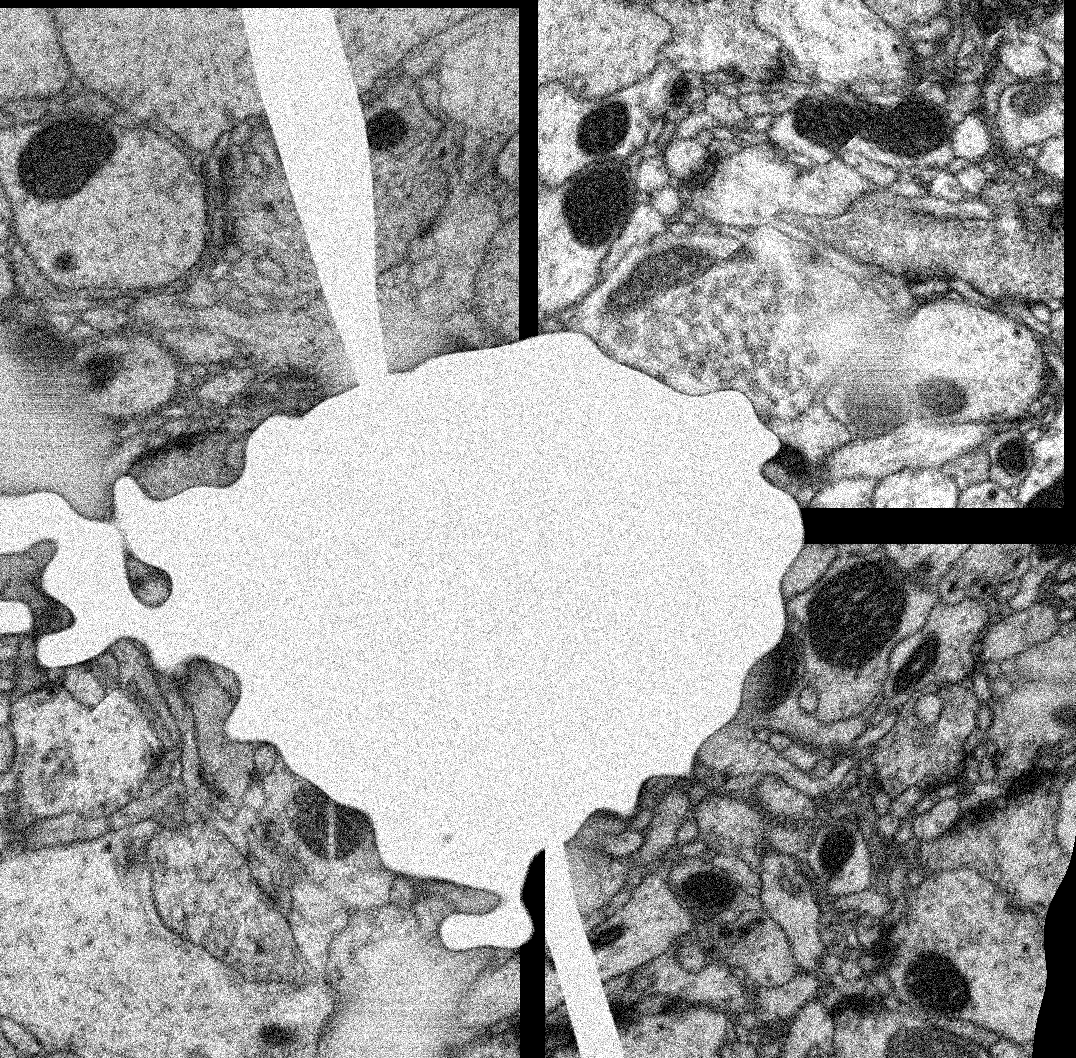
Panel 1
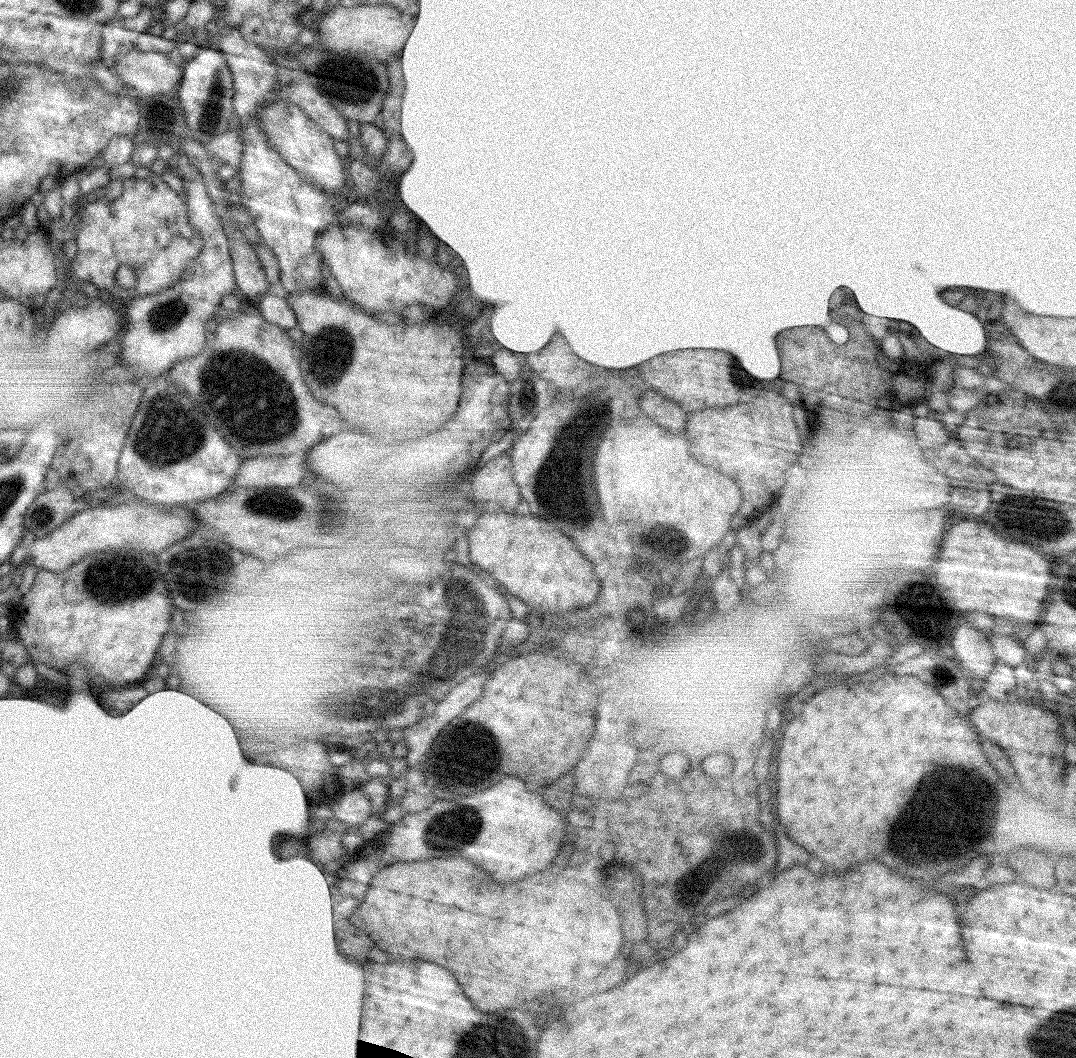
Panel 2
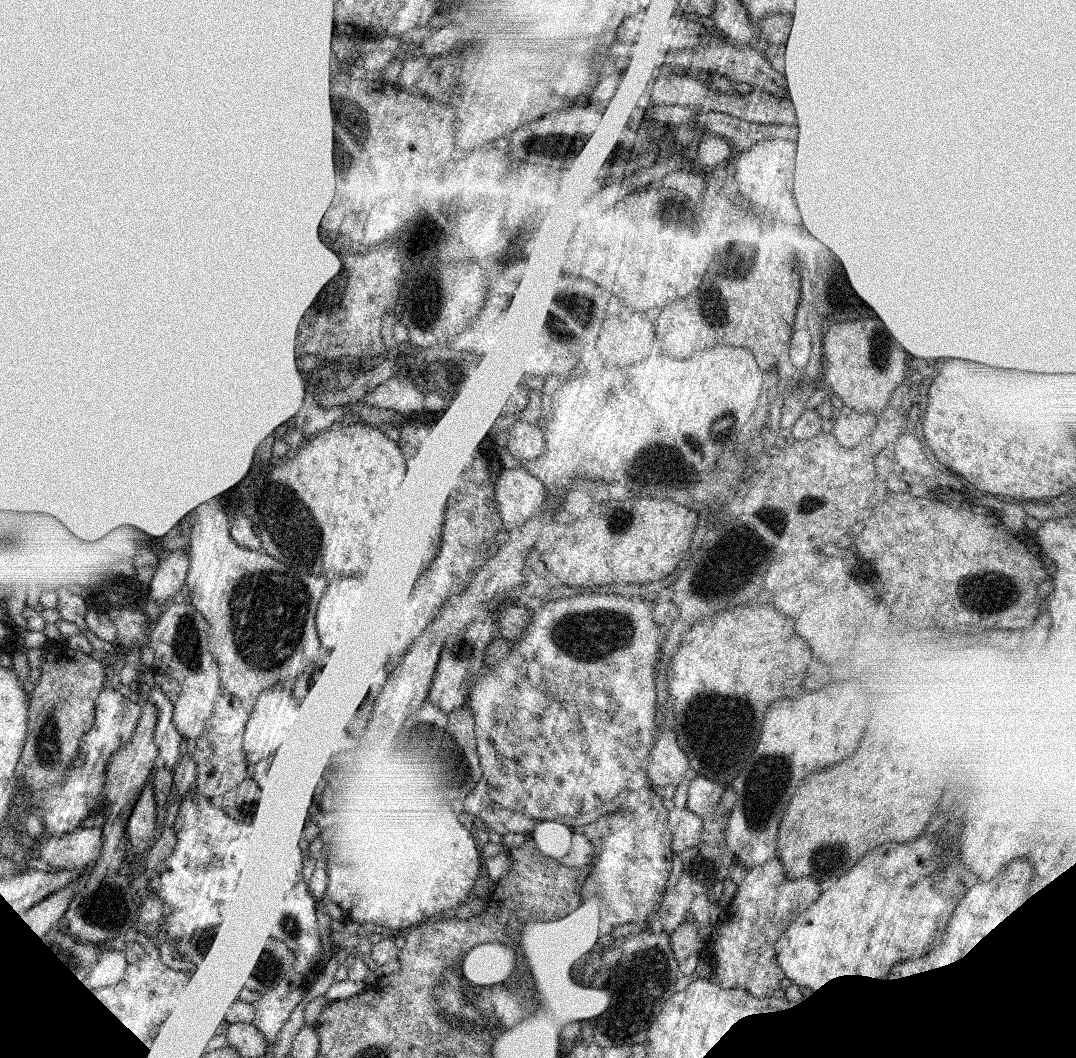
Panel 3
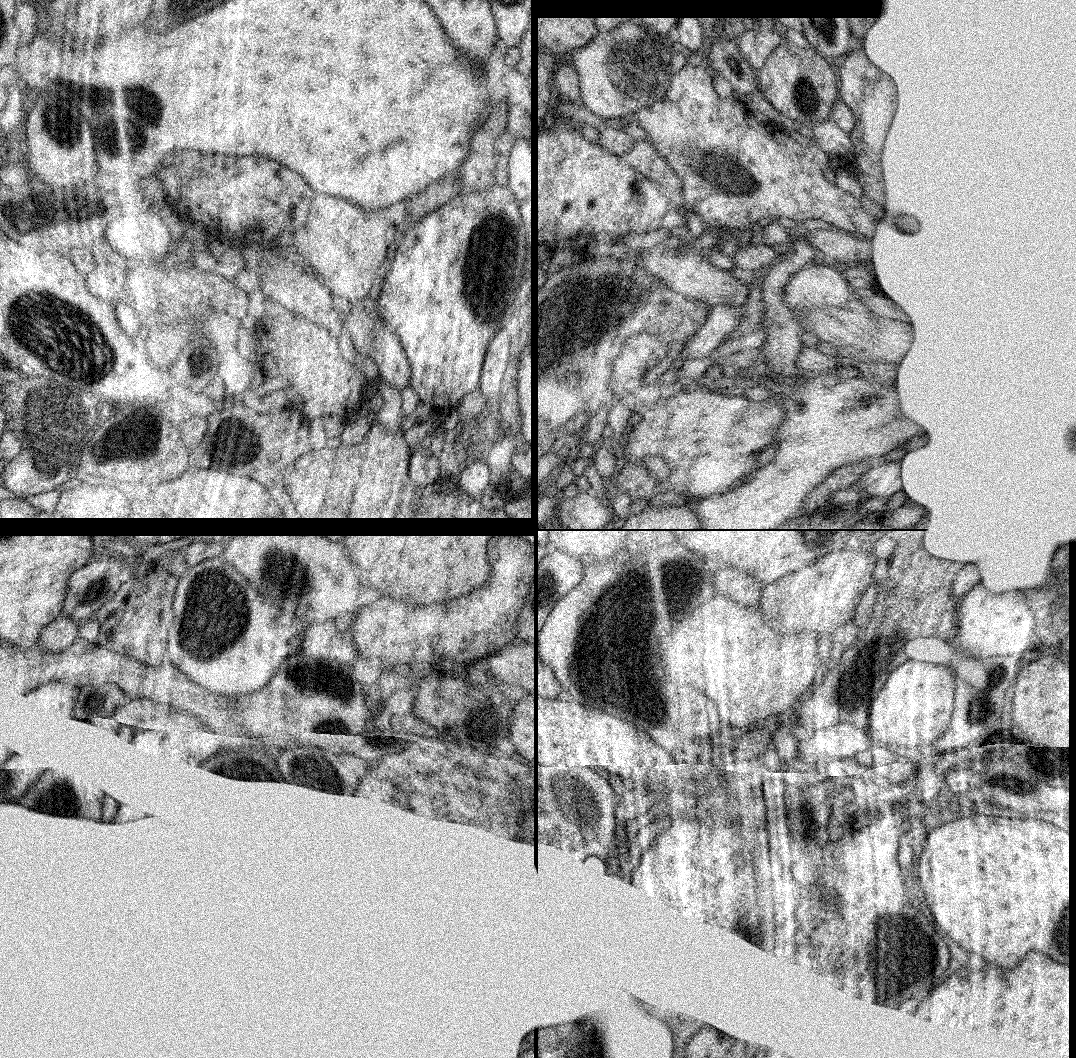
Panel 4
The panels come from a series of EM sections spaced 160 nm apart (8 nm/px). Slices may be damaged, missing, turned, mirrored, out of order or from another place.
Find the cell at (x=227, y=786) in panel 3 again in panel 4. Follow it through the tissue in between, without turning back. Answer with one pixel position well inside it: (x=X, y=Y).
(x=135, y=621)

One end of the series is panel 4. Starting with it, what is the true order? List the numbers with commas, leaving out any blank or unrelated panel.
4, 2, 1, 3

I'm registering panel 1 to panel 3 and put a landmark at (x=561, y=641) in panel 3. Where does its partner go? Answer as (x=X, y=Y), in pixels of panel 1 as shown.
(x=680, y=361)

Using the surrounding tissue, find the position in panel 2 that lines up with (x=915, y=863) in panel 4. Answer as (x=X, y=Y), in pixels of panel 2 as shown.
(x=772, y=734)

